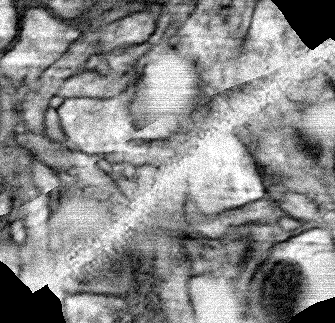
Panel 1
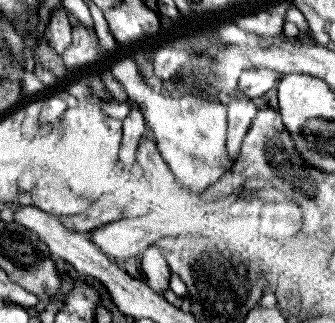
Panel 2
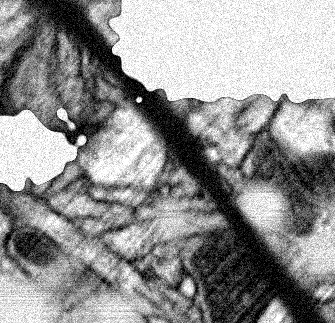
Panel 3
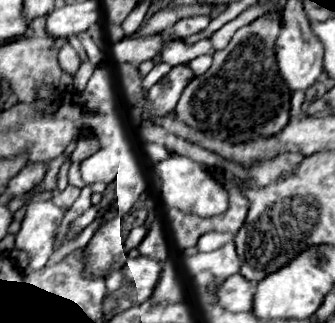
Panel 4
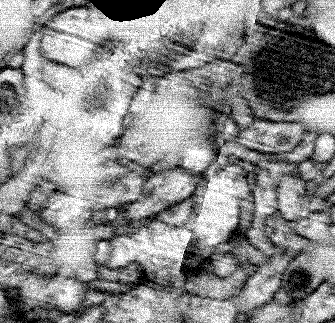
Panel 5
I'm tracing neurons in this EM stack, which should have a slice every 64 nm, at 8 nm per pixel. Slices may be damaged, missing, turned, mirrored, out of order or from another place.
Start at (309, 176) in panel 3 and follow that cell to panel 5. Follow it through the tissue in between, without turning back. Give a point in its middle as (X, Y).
(73, 34)

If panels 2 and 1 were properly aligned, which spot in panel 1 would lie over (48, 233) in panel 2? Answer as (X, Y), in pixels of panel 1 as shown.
(2, 117)

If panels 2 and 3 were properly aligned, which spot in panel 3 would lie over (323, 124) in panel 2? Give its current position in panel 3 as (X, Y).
(318, 158)

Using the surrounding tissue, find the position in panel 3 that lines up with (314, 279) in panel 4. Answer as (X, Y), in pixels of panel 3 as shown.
(323, 145)

